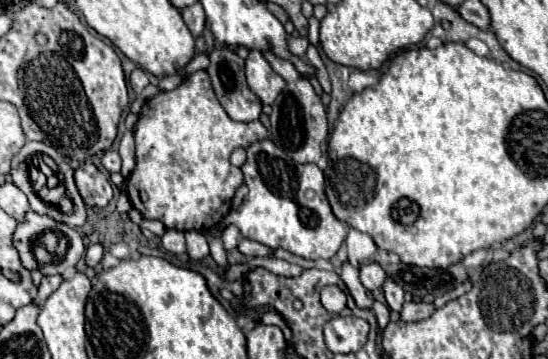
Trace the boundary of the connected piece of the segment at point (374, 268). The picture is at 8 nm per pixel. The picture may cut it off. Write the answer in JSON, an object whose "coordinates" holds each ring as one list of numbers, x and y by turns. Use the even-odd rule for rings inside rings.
{"coordinates":[[375,261,363,263,359,269,361,269,361,283,363,283,369,291,381,289,381,285,383,285,383,281,385,281,385,271,381,269,379,263,375,263]]}

